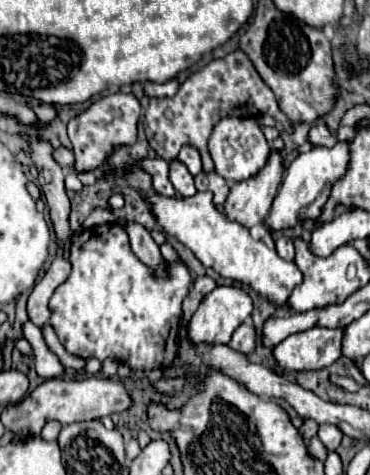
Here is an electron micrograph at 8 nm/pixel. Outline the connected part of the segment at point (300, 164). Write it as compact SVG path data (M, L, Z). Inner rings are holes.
M338 142L334 148L318 146L318 148L312 148L306 154L300 154L288 166L286 180L282 182L282 186L280 186L280 190L278 190L274 202L272 202L270 214L264 220L268 230L294 228L294 226L298 226L306 220L316 220L322 214L324 204L330 198L332 184L344 176L346 166L348 166L348 158L350 158L348 142Z

